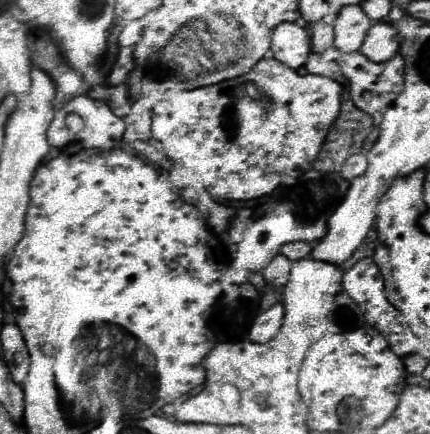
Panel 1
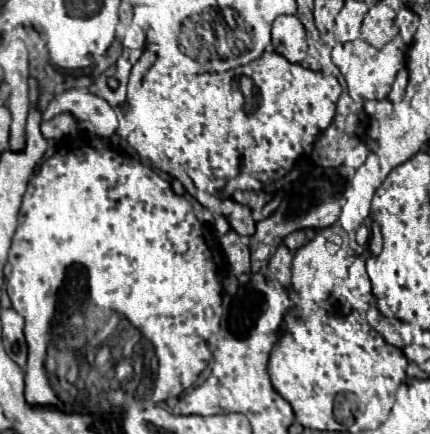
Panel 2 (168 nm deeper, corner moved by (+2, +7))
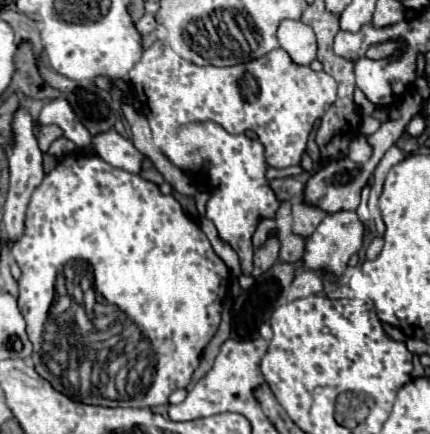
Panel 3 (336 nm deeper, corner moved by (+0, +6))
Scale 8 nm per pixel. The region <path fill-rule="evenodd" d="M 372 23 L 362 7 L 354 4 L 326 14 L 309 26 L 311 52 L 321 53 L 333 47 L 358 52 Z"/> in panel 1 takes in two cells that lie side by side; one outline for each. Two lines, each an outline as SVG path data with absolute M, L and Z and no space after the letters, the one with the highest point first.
M350 4L335 10L333 47L358 52L372 23L359 5Z
M335 12L323 16L318 22L310 25L311 52L321 53L333 48Z

